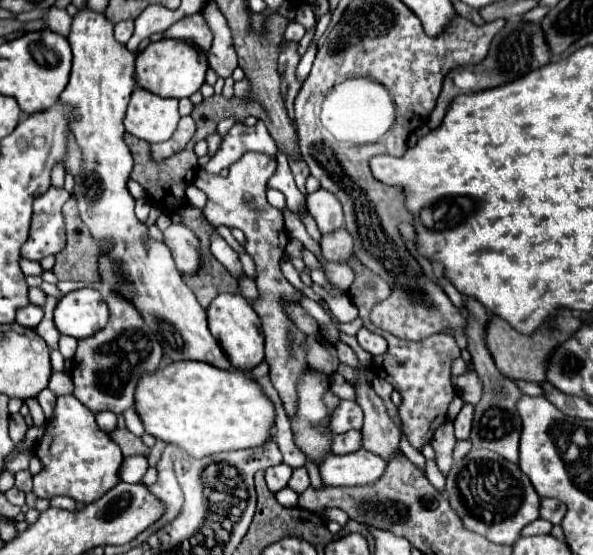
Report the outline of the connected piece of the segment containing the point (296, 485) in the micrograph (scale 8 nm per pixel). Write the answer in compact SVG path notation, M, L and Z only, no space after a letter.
M306 466L294 468L294 472L292 472L292 478L290 478L288 486L290 486L292 490L296 490L298 494L300 494L300 492L304 492L304 490L310 486L310 476L308 476L308 470L306 470Z

